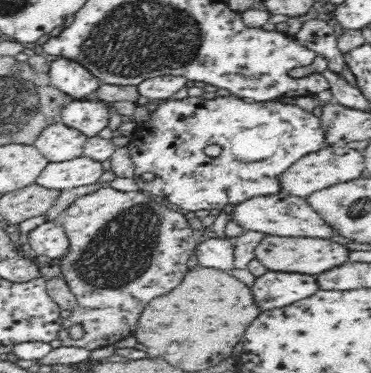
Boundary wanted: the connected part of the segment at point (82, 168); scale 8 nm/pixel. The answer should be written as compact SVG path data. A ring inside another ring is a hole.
M88 157L49 162L35 183L44 188L62 191L98 182L104 170L101 162Z

